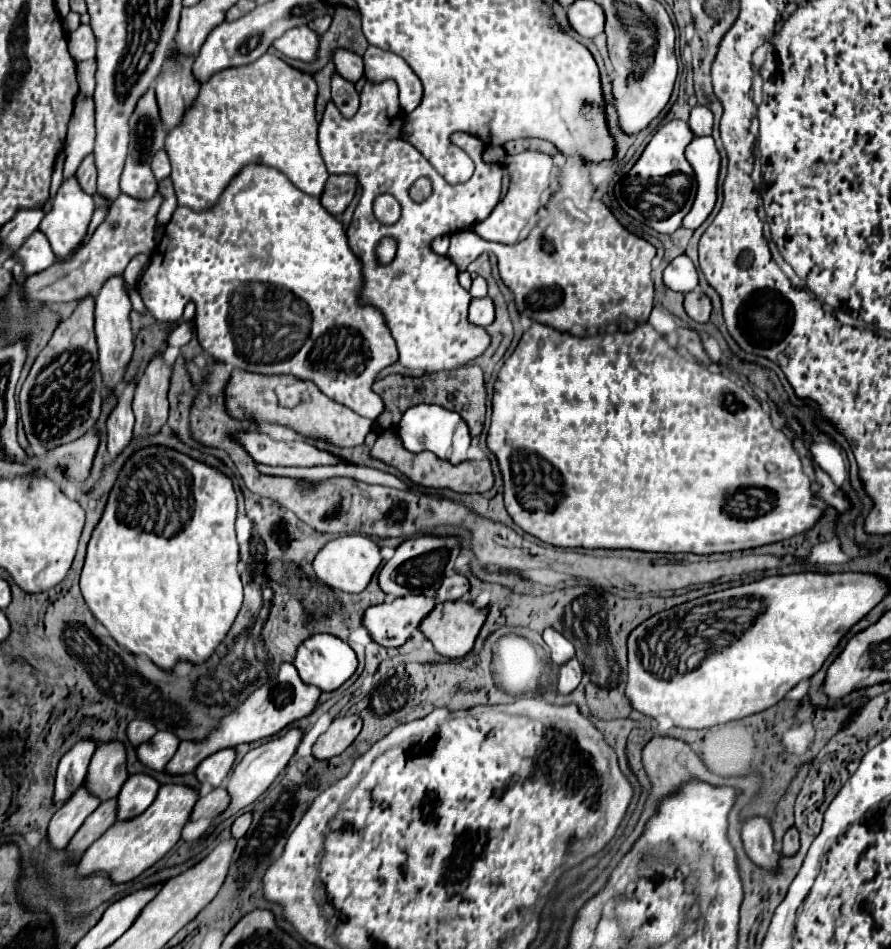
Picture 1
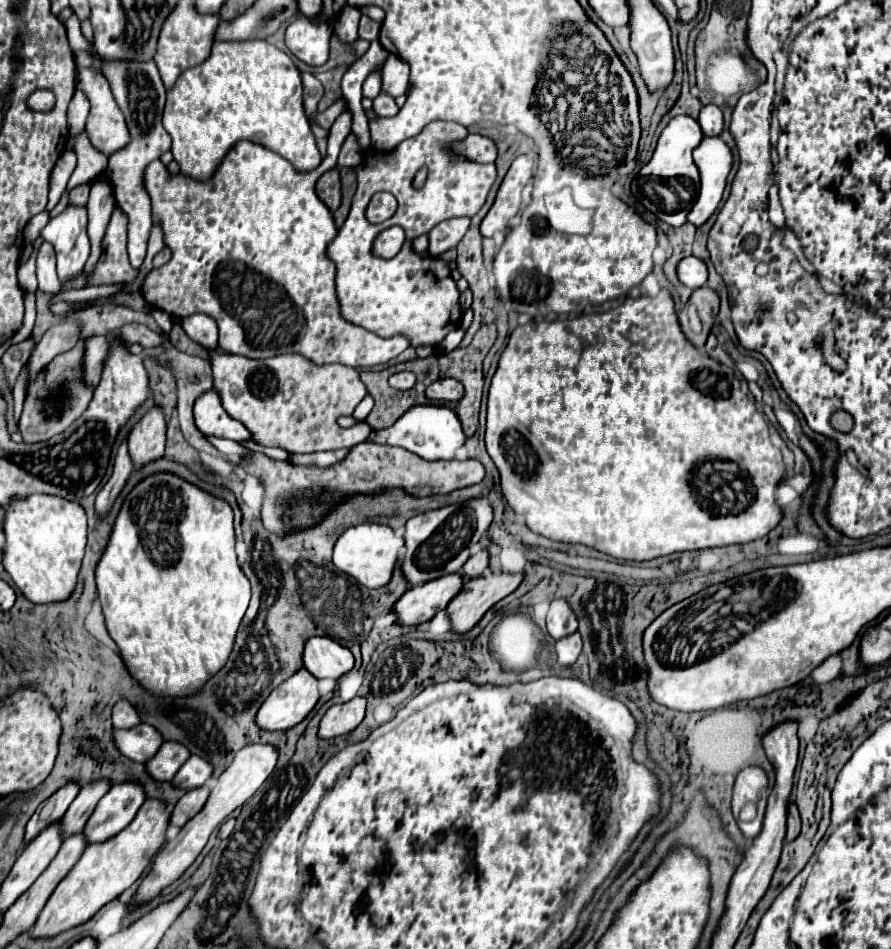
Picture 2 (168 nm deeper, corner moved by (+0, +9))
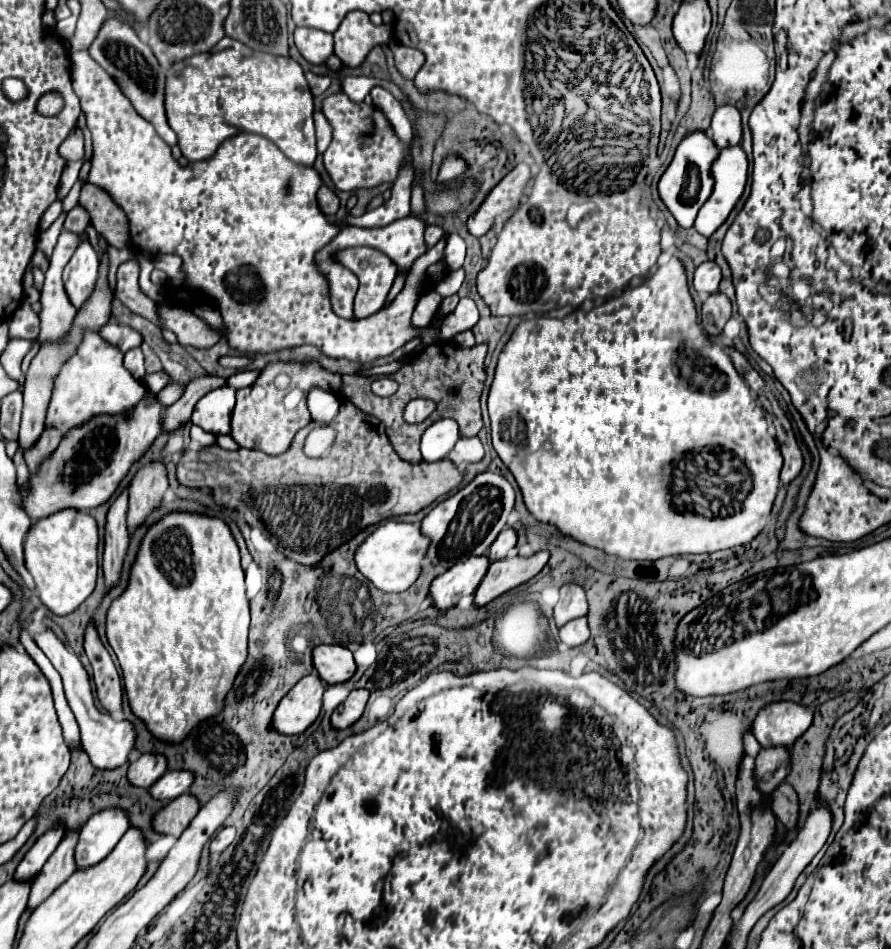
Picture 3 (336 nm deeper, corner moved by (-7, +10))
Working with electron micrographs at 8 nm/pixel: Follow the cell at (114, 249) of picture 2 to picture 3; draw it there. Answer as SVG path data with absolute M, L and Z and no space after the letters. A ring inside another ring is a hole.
M126 260L118 266L114 296L124 306L128 306L132 312L136 312L136 314L148 318L150 322L158 324L154 300L150 300L146 294L142 294L140 286L138 286L138 262L136 260Z

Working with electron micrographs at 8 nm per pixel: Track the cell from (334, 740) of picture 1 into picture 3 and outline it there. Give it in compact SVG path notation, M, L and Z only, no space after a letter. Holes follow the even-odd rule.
M360 688L360 690L352 690L350 696L346 698L346 702L342 702L334 712L332 712L332 726L336 730L344 730L350 728L354 722L358 722L358 718L364 712L364 706L368 702L368 690Z

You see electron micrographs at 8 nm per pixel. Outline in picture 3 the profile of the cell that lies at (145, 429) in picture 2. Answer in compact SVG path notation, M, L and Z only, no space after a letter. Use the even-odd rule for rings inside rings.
M162 460L146 462L138 468L130 484L130 508L128 530L134 532L144 522L148 512L158 506L168 488L168 470Z

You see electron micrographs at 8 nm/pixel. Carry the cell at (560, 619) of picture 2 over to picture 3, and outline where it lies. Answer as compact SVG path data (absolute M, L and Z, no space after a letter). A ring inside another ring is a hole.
M566 584L560 588L560 600L554 606L554 620L556 626L562 628L570 620L582 618L588 614L588 604L584 590L578 584Z

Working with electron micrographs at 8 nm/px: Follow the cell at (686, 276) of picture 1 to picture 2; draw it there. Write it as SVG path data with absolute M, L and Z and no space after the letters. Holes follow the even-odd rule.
M685 257L681 259L679 267L677 267L677 275L681 279L683 285L687 285L689 289L699 289L707 283L707 265L697 259L697 257Z

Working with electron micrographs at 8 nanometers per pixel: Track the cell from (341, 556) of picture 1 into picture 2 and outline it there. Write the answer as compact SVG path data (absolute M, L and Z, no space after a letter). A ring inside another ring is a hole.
M363 523L363 525L349 527L339 537L333 551L333 563L343 573L355 577L361 585L369 589L379 589L391 581L391 575L401 551L403 551L403 539L397 537L391 527L379 525L379 523Z

